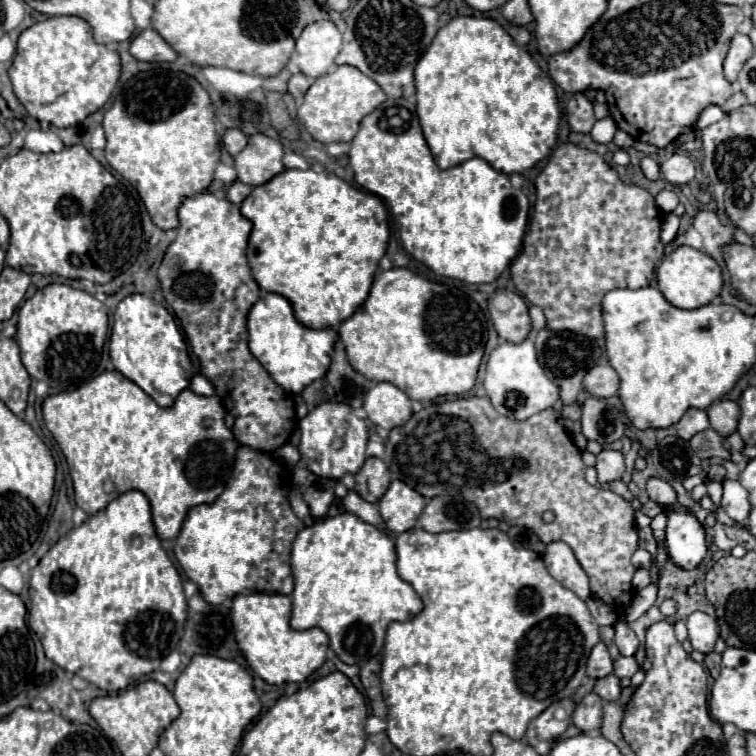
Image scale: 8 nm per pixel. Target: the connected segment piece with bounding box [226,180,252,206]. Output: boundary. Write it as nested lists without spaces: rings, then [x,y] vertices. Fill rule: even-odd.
[[[234,182],[230,188],[228,188],[228,200],[232,202],[232,204],[236,204],[236,206],[240,206],[242,204],[242,200],[248,196],[252,192],[252,188],[250,186],[246,186],[246,184],[242,184],[242,182]]]

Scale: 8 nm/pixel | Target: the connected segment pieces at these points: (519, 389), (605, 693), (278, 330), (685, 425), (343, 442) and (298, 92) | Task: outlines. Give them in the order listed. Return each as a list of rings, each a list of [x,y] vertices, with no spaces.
[[[524,340],[520,344],[504,342],[498,348],[494,348],[488,358],[484,388],[488,390],[486,394],[496,412],[516,420],[526,420],[532,414],[538,414],[554,406],[554,402],[558,400],[558,386],[546,378],[542,366],[538,364],[532,340]]]
[[[610,674],[602,680],[596,680],[596,686],[594,686],[594,692],[604,698],[604,700],[618,700],[620,698],[620,692],[622,692],[622,686],[620,686],[620,678]]]
[[[280,294],[262,296],[248,316],[248,346],[258,362],[286,392],[300,394],[308,384],[322,378],[330,368],[330,354],[338,332],[332,328],[312,330],[296,322],[290,302]]]
[[[690,408],[682,418],[680,422],[676,424],[676,434],[682,438],[682,440],[690,440],[694,434],[702,432],[710,428],[710,422],[708,422],[708,416],[704,410],[696,410],[696,408]]]
[[[320,404],[300,420],[300,456],[310,472],[322,478],[340,480],[346,474],[356,474],[366,460],[368,422],[358,418],[348,404]]]
[[[294,74],[294,76],[288,80],[288,92],[290,92],[294,98],[302,98],[310,86],[312,86],[312,78],[308,78],[308,76],[304,76],[304,74]]]

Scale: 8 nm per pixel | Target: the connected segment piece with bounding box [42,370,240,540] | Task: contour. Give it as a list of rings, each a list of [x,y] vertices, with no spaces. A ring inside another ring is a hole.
[[[116,370],[100,374],[74,392],[48,396],[42,404],[42,412],[48,430],[68,460],[76,490],[76,504],[86,514],[96,514],[100,508],[106,508],[106,480],[114,482],[116,494],[140,490],[150,500],[152,520],[162,540],[174,540],[178,536],[180,526],[192,506],[214,504],[214,500],[224,492],[224,486],[232,474],[236,450],[240,448],[240,442],[224,426],[226,410],[222,408],[218,396],[206,398],[186,388],[172,406],[162,408],[142,388]],[[204,420],[212,420],[212,424],[204,426]]]

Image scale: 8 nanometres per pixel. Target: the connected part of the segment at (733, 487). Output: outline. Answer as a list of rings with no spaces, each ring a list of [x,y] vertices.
[[[724,480],[722,488],[724,488],[724,492],[722,492],[720,506],[726,510],[726,514],[732,520],[744,522],[752,510],[746,488],[742,488],[742,484],[738,480]]]

